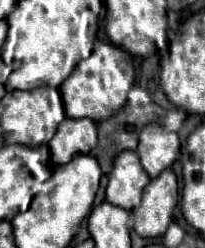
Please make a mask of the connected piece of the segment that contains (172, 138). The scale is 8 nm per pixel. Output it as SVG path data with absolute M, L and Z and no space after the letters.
M147 124L139 134L137 154L151 178L159 176L165 168L169 168L177 160L179 150L179 136L159 124Z

